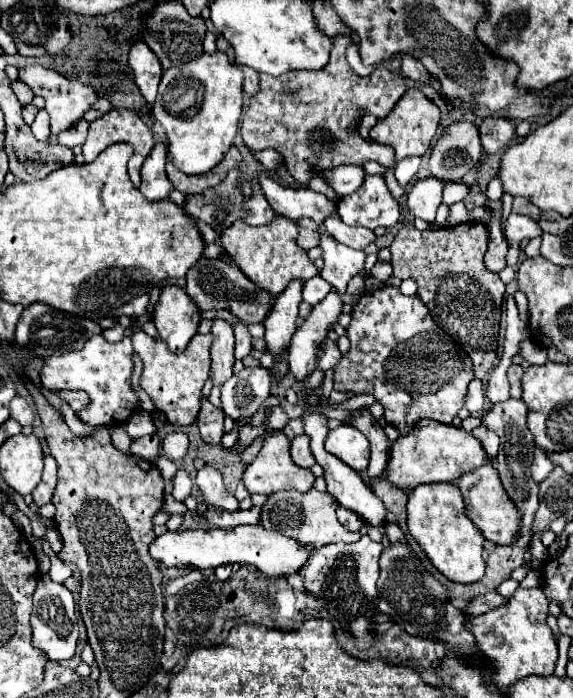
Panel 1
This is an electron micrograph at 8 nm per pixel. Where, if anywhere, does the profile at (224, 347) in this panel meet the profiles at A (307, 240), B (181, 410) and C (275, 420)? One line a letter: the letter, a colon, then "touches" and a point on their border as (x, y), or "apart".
A: apart
B: touches (209, 353)
C: apart

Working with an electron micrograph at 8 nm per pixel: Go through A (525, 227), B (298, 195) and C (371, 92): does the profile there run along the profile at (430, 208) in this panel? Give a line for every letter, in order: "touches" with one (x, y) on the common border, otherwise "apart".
A: apart
B: apart
C: apart

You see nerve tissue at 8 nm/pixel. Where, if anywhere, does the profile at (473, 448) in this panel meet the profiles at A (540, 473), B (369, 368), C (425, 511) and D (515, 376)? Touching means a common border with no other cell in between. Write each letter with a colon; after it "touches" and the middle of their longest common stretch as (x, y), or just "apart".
A: apart
B: touches (426, 418)
C: touches (431, 482)
D: apart

